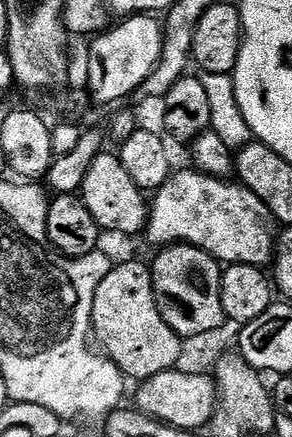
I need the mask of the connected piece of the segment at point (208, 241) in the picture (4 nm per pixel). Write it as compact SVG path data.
M197 170L189 171L175 171L170 179L164 182L164 186L153 193L144 229L147 242L155 244L155 249L158 250L168 248L172 244L191 244L212 254L223 266L247 264L265 269L275 258L276 241L276 221L268 206L264 206L264 202L260 202L260 198L256 198L252 190L243 188L237 182L217 176L205 176Z

